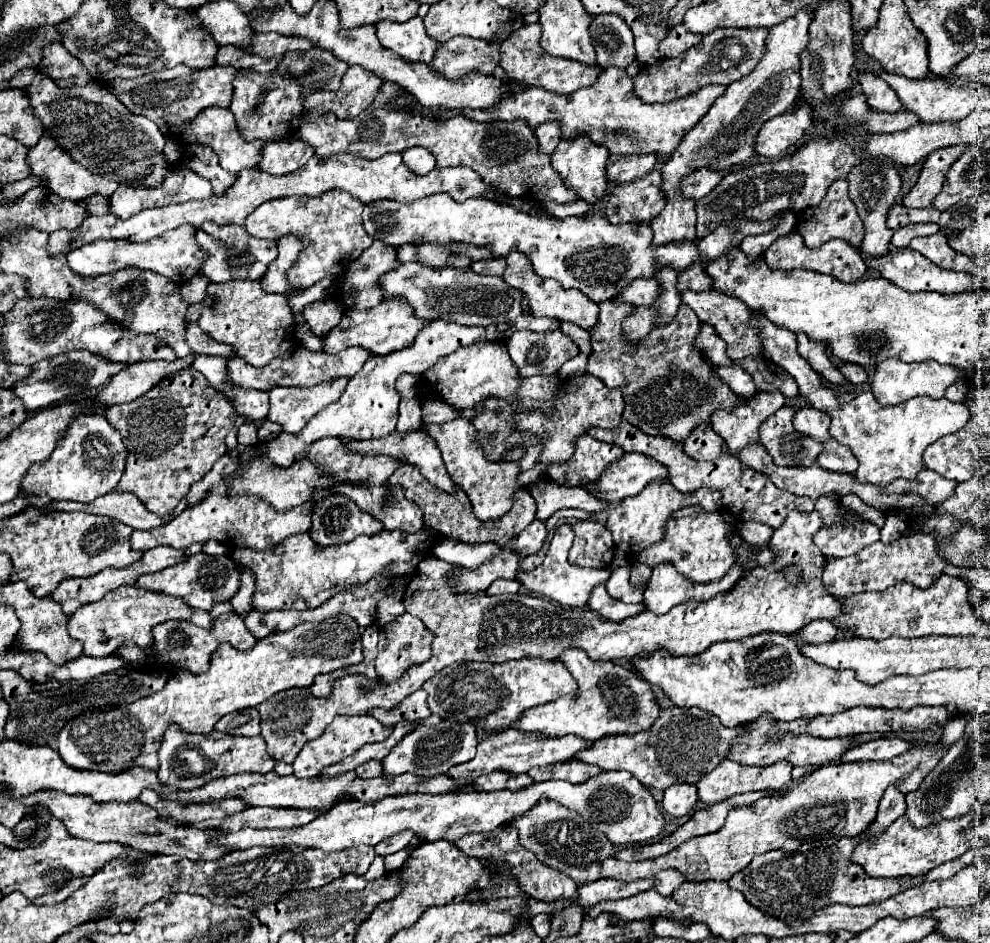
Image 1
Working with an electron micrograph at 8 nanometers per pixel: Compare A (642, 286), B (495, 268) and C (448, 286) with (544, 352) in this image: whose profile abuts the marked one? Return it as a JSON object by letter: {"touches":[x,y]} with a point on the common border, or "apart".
{"A":"apart","B":"apart","C":{"touches":[533,330]}}

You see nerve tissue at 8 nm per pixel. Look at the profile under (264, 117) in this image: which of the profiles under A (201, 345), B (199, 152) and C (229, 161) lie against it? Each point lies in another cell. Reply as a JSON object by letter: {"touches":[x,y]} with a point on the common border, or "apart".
{"A":"apart","B":"apart","C":{"touches":[240,132]}}

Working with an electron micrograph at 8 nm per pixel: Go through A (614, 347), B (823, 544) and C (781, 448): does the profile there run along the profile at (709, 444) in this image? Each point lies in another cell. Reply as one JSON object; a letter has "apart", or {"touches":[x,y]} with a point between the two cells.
{"A":{"touches":[694,427]},"B":"apart","C":"apart"}

